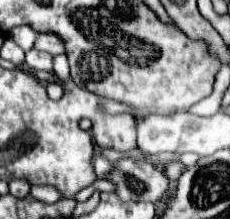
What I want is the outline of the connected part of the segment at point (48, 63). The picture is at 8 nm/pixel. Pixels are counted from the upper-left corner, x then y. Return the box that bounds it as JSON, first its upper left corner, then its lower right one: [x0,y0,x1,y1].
[26,50,52,72]

